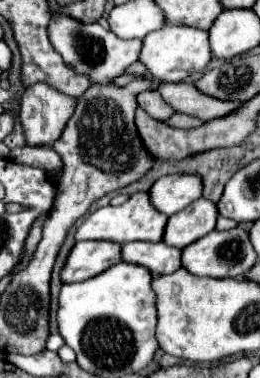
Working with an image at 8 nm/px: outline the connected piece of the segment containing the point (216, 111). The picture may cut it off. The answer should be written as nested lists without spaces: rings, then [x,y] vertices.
[[[163,83],[159,93],[177,113],[187,113],[199,117],[201,121],[225,117],[243,105],[239,101],[219,101],[209,97],[201,93],[193,83]]]

